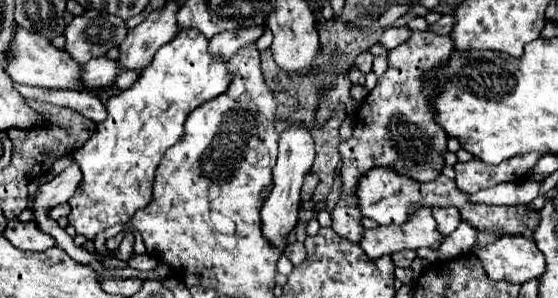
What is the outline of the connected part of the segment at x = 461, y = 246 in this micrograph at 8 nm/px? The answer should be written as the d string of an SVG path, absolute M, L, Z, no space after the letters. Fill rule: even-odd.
M462 220L458 230L454 230L450 236L448 236L448 242L442 242L438 252L432 252L430 248L420 248L416 250L416 256L420 258L426 258L430 262L436 262L436 260L450 260L450 258L456 258L456 256L462 256L466 252L470 252L472 244L476 240L476 228Z

